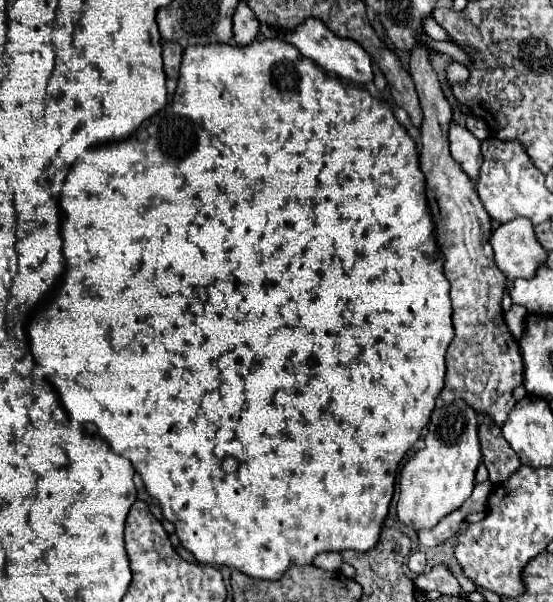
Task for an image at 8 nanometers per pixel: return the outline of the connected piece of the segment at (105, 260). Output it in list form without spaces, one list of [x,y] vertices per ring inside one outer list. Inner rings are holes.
[[[274,37],[274,39],[256,39],[248,47],[236,47],[230,43],[212,43],[212,45],[190,45],[184,51],[178,87],[172,97],[172,103],[146,119],[138,131],[120,143],[108,143],[94,147],[86,153],[82,161],[76,161],[64,181],[64,189],[60,195],[60,209],[64,221],[60,223],[62,235],[62,255],[66,261],[66,269],[54,287],[54,291],[44,299],[44,303],[34,309],[32,319],[28,323],[28,339],[30,353],[36,361],[36,369],[52,383],[58,391],[60,401],[72,423],[78,425],[94,425],[98,435],[120,455],[126,457],[136,473],[140,473],[146,491],[154,497],[162,509],[162,515],[174,523],[176,535],[184,549],[188,549],[200,565],[224,565],[254,579],[278,581],[290,565],[310,565],[316,555],[324,551],[368,551],[376,547],[382,523],[388,513],[388,505],[394,495],[394,481],[398,463],[412,449],[412,445],[420,439],[422,427],[428,425],[430,413],[434,409],[434,401],[444,387],[444,353],[448,343],[454,337],[452,319],[450,319],[450,283],[442,273],[442,259],[436,251],[436,243],[432,239],[432,219],[428,215],[426,193],[424,193],[424,173],[420,169],[418,153],[414,149],[414,141],[408,137],[406,129],[396,121],[392,109],[385,101],[374,98],[366,89],[356,85],[342,85],[338,79],[328,77],[312,59],[300,55],[294,45]],[[224,457],[238,459],[238,469],[230,475],[222,471]]]

